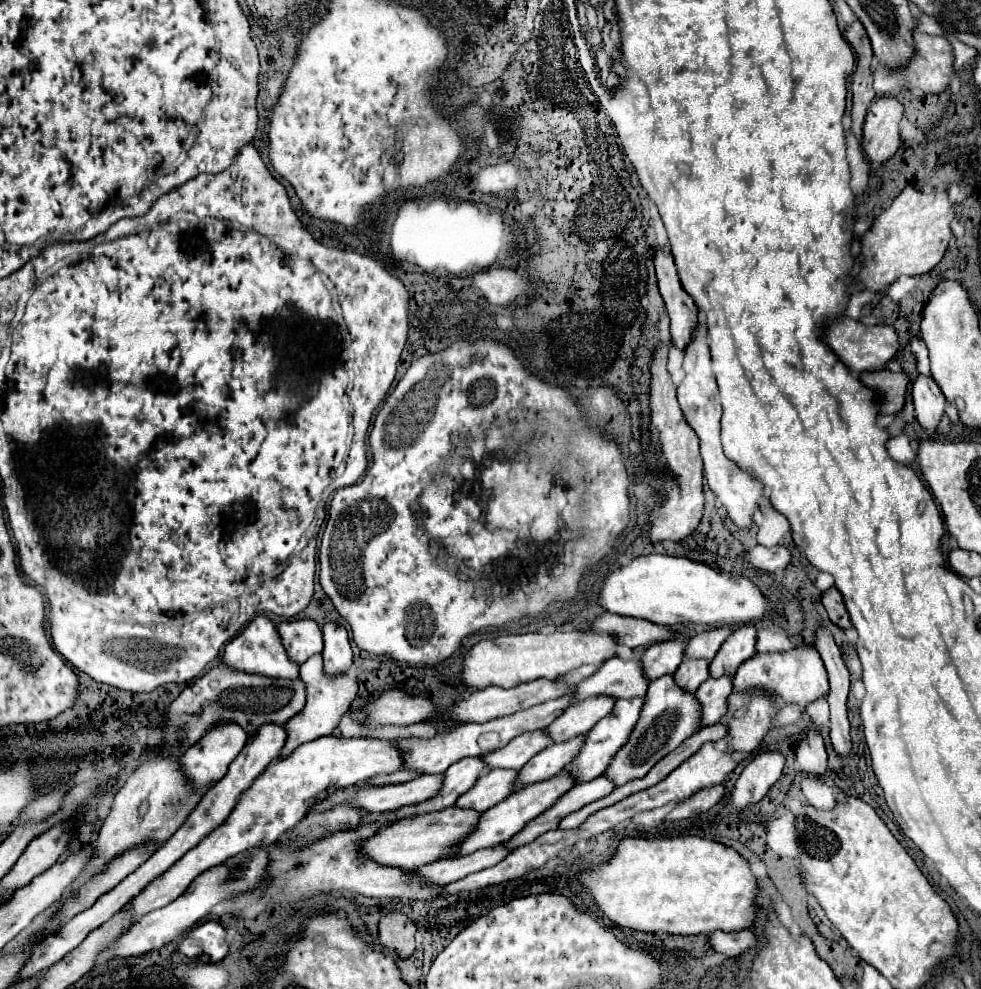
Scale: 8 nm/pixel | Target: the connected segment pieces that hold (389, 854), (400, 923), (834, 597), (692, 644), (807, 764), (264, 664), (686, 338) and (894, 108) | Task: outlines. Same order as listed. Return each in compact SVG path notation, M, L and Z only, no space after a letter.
M449 807L449 809L443 809L443 811L417 815L413 819L411 817L401 819L401 821L395 821L391 825L381 827L373 837L361 841L359 853L363 857L377 861L379 865L399 867L399 869L411 871L415 867L421 867L421 865L439 861L441 857L449 857L451 853L457 853L459 843L477 825L477 817L479 817L479 813L473 811L473 809L457 809L457 807L453 809L453 807Z
M387 913L379 921L379 943L397 953L399 959L411 957L415 951L415 925L403 913Z
M831 587L829 591L823 593L823 607L827 609L827 615L829 619L841 627L841 629L849 629L851 627L851 621L849 621L849 613L845 609L845 603L843 603L843 595Z
M719 627L719 629L709 629L709 631L703 631L701 635L691 637L685 643L685 657L711 661L717 655L723 641L729 637L729 633L731 633L729 627Z
M807 733L797 745L797 763L799 769L813 777L823 777L827 771L827 753L821 735Z
M257 615L235 639L231 639L227 643L227 651L223 653L221 663L233 671L255 673L255 675L263 675L263 677L297 679L297 675L299 675L299 665L293 665L293 661L289 661L289 657L281 645L277 627L265 615Z
M657 251L655 269L659 279L659 291L671 319L671 343L683 351L693 339L693 333L699 325L697 305L683 289L673 255L669 251Z
M877 97L869 107L863 127L863 149L873 167L879 167L899 149L901 119L903 105L895 97Z

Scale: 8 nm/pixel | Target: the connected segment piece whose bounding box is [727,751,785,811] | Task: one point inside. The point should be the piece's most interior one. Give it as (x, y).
(757, 778)

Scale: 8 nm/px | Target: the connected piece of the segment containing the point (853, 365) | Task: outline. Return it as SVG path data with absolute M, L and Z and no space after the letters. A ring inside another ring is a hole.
M839 317L839 321L833 321L825 331L825 341L829 347L837 353L837 357L853 371L853 373L865 373L865 371L879 371L883 369L899 351L899 339L897 331L889 325L877 325L867 327L861 321L853 321L849 317Z

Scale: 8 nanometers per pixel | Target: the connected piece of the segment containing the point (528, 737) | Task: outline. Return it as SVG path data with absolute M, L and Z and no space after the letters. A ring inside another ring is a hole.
M539 729L539 731L531 731L515 737L503 749L491 751L481 759L485 761L487 769L521 769L533 755L537 755L541 749L549 747L551 743L553 741L549 741L547 733Z

